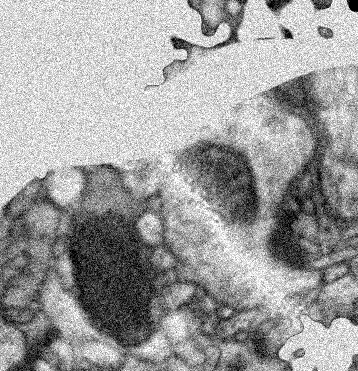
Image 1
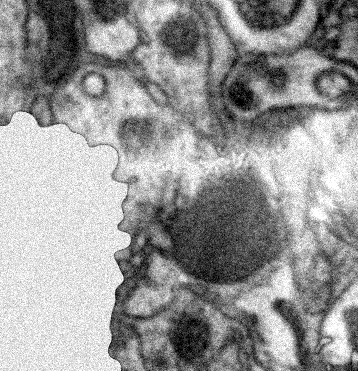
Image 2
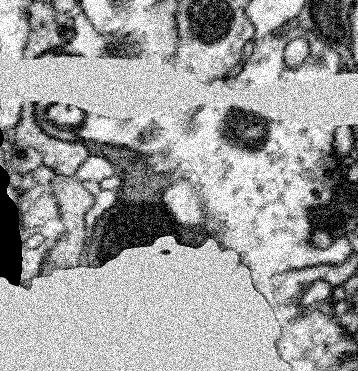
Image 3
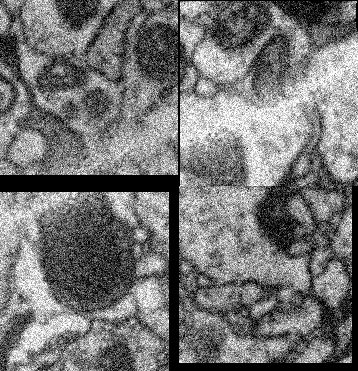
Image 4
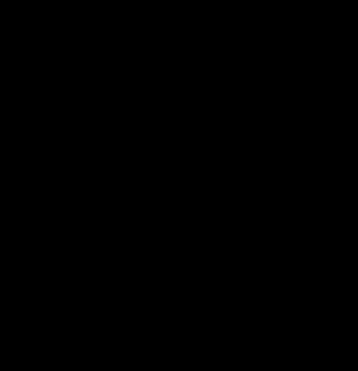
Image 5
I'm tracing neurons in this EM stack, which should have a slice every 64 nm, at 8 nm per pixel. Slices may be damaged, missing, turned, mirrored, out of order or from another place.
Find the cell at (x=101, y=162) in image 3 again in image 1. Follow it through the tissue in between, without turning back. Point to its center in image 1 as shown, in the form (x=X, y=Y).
(x=65, y=186)

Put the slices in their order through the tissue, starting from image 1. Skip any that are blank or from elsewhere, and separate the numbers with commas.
1, 4, 3, 2

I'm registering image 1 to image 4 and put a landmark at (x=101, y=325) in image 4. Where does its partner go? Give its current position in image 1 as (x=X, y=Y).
(x=137, y=359)

